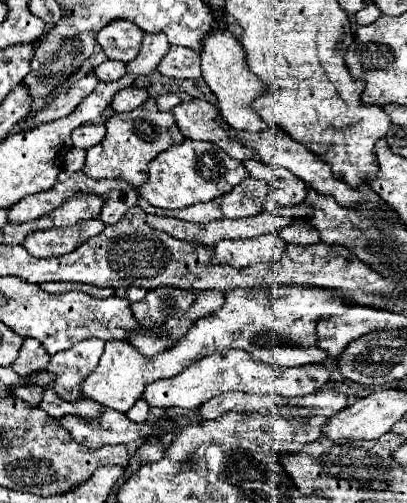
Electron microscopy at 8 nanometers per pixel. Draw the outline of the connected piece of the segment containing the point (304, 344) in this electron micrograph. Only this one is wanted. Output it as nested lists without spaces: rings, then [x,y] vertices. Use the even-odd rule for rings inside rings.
[[[255,288],[229,290],[225,292],[225,306],[221,306],[217,314],[209,314],[209,318],[197,320],[193,328],[189,328],[185,338],[177,342],[177,346],[171,346],[169,350],[153,358],[145,358],[141,352],[137,352],[135,346],[127,342],[119,342],[119,340],[107,342],[99,366],[85,378],[85,382],[81,384],[81,392],[85,398],[93,398],[95,402],[107,408],[113,408],[117,412],[129,412],[131,406],[141,398],[143,388],[149,382],[161,378],[173,378],[193,362],[213,352],[221,352],[225,348],[249,350],[253,358],[271,366],[319,364],[327,358],[327,354],[317,346],[319,342],[317,322],[327,318],[329,306],[339,306],[339,304],[345,302],[329,294],[309,292],[299,288],[291,288],[291,290],[273,288],[269,290],[269,294],[261,294],[261,290]],[[285,356],[287,356],[287,364],[281,364]]]

